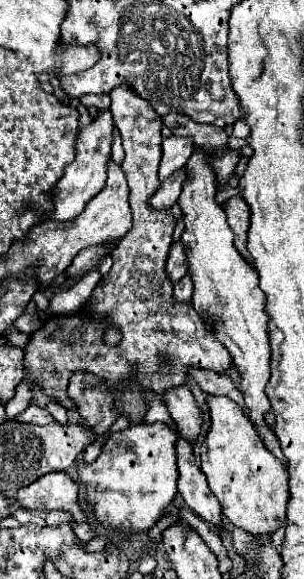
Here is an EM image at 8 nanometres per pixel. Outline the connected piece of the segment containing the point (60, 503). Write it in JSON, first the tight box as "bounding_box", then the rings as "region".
{"bounding_box":[16,472,86,522],"region":[[[64,472],[46,474],[42,478],[38,478],[34,484],[20,488],[16,502],[20,508],[26,508],[26,510],[68,510],[76,522],[86,520],[86,516],[82,514],[82,510],[78,506],[78,486]]]}

